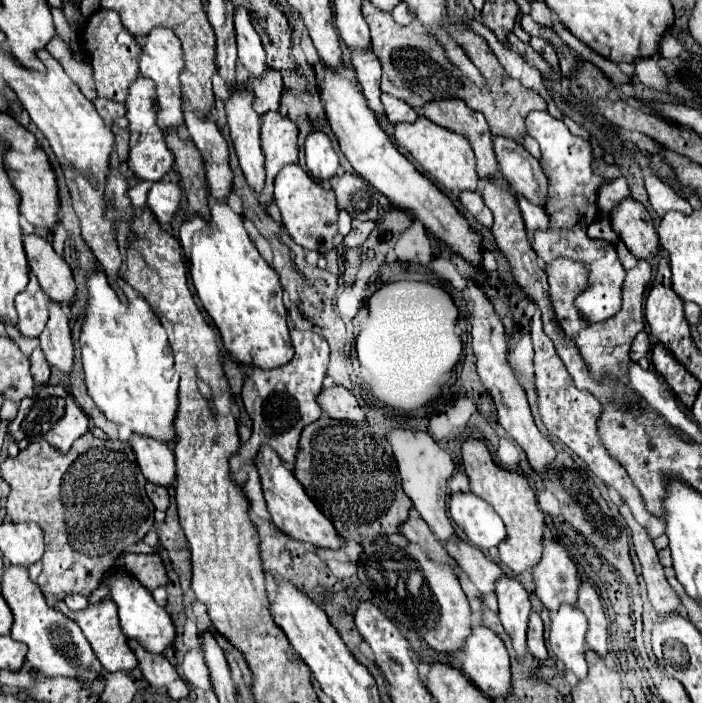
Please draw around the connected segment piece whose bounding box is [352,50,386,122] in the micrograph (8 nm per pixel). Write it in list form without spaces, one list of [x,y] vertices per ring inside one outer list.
[[[372,50],[370,52],[352,52],[352,66],[356,68],[356,78],[362,86],[362,94],[368,102],[368,108],[378,116],[378,120],[384,122],[386,116],[384,116],[384,108],[380,104],[382,70],[378,64],[378,58],[372,56]]]

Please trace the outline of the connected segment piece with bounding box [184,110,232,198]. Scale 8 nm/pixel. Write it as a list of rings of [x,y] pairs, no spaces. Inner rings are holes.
[[[184,110],[184,124],[202,154],[210,192],[216,198],[226,198],[232,188],[232,170],[228,164],[226,140],[210,118],[204,118],[194,110]]]

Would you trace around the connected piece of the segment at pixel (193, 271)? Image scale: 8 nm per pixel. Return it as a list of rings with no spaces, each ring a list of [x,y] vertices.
[[[208,194],[208,200],[216,206],[210,208],[210,220],[196,214],[180,226],[180,244],[196,294],[218,326],[224,348],[236,360],[258,364],[260,368],[282,366],[294,356],[294,350],[288,336],[278,274],[258,254],[244,228],[242,216],[236,214],[226,200],[214,200],[212,194]]]

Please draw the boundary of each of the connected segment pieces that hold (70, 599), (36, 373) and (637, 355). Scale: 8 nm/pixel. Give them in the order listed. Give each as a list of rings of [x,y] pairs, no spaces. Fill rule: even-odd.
[[[70,594],[64,598],[64,602],[70,610],[86,610],[88,608],[88,598],[80,596],[80,594]]]
[[[36,348],[30,356],[30,372],[32,372],[32,378],[36,382],[36,386],[42,386],[48,382],[50,378],[50,366],[46,362],[46,358],[42,356],[42,350]]]
[[[640,332],[640,334],[634,338],[634,342],[632,342],[630,358],[632,358],[634,362],[638,362],[642,356],[648,354],[648,348],[650,348],[650,338],[648,338],[646,332]]]

